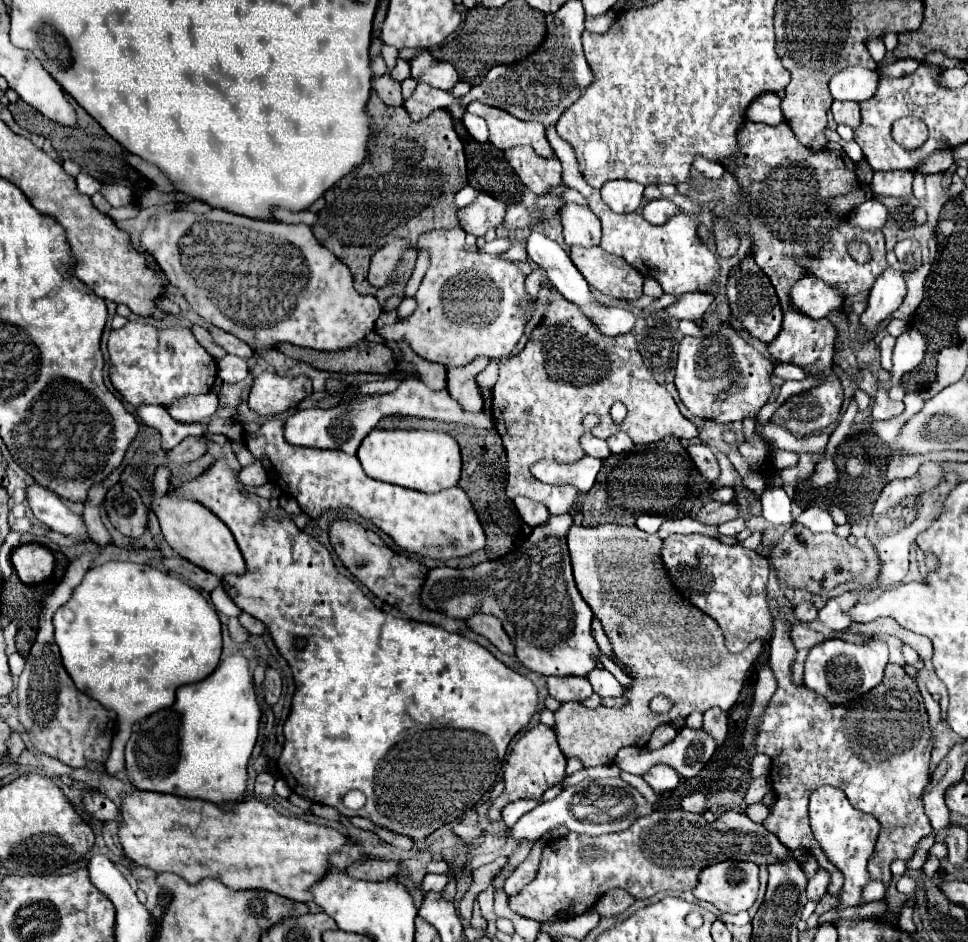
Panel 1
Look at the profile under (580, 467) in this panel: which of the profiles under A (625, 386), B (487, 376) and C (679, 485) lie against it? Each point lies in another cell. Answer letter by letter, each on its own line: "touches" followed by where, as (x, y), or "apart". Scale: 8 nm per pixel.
A: touches (558, 460)
B: apart
C: touches (595, 478)

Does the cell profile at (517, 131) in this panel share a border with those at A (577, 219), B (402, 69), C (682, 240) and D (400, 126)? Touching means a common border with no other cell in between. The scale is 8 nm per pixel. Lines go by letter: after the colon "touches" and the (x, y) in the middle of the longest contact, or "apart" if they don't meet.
A: apart
B: apart
C: touches (548, 141)
D: apart

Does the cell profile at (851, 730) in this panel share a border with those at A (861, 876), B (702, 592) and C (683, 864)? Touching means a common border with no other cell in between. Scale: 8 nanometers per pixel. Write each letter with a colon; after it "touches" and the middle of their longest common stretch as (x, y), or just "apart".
A: touches (819, 844)
B: touches (771, 630)
C: touches (776, 837)

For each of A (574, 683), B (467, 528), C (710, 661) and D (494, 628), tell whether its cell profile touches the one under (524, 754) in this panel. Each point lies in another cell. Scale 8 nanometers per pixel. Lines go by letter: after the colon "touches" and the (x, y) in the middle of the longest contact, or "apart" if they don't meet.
A: apart
B: apart
C: touches (557, 744)
D: apart

